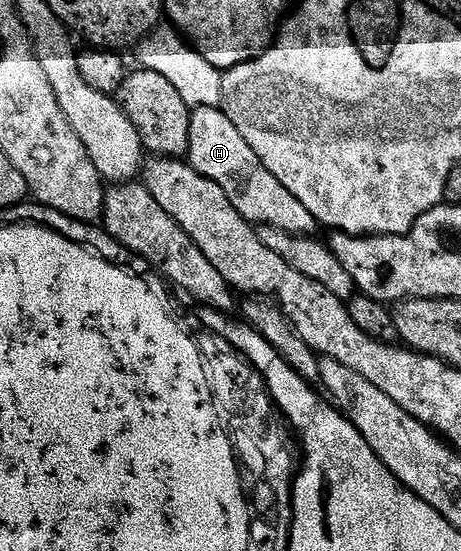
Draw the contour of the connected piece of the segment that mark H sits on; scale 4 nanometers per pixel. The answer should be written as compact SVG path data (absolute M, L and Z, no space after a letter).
M198 107L192 111L190 145L186 162L195 171L202 173L202 177L210 177L210 181L214 181L214 185L226 189L226 197L230 197L230 205L234 205L234 209L238 209L238 213L242 213L242 217L247 223L273 227L291 235L312 237L317 234L318 224L310 213L310 209L306 209L306 205L302 205L302 201L298 201L298 197L294 197L294 193L290 193L290 189L286 189L286 185L282 185L282 181L278 181L278 177L274 177L274 173L270 173L266 169L266 165L262 165L258 153L254 153L254 149L250 149L246 137L242 137L242 133L238 133L238 129L234 129L234 121L230 121L230 117L226 117L226 113L220 107Z

